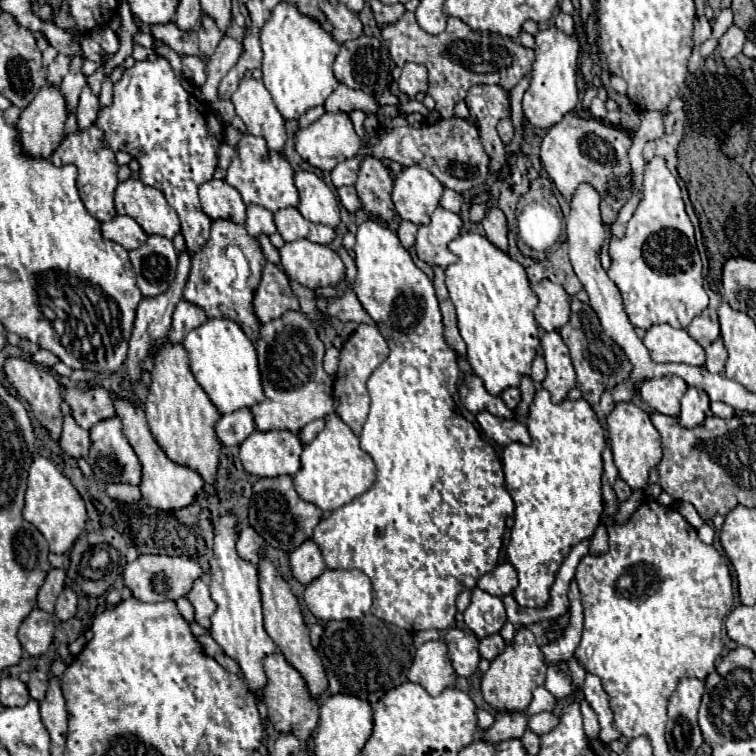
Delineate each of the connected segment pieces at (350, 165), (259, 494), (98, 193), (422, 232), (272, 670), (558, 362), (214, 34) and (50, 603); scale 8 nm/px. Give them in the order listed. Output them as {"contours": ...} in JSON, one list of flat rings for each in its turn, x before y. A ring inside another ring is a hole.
{"contours":[[[362,147,360,153,354,159,346,159,342,161,338,167,332,169,332,183,334,187,344,187,344,185,354,185,356,175,358,175,358,167,360,167,360,159,368,153,368,147]],[[280,475,272,479,264,477,254,483,254,495,250,503,250,525,264,537,264,541,270,547,282,549,286,553,294,551,298,545,302,545,306,539,312,537,312,531,318,525,320,517,322,511,316,505,300,499,288,475]],[[92,125,84,131,74,131,70,133,60,145,58,149,52,153,50,161,54,165,66,165,72,163,78,167,78,191,80,191,80,199,84,203,84,207,88,209,88,213,92,217,96,217,98,221,110,221,116,217,116,209,114,209,114,189,118,185,118,163,114,157,114,151,104,143,104,135,102,131]],[[438,207,428,225,420,225,416,233,416,255,426,261,430,267,440,265,446,269,448,265,456,263,456,255,448,251,448,243,460,235,462,219,460,215]],[[280,651,266,655,262,663,264,663,266,679,268,679,266,687,264,687,264,701,268,705,268,721,274,725,274,729,278,733,294,733,300,739,302,749,306,749,306,739,310,737,310,733,318,725,318,705,316,705,316,701,308,695,302,675,286,663,286,659]],[[558,331,544,333,542,351,548,367,548,375,542,381,542,387,550,391,552,401,560,403,566,399,568,391,576,385,576,371,568,353,568,347]],[[204,13,204,15,202,15,202,25,200,25,200,29,198,29,198,37,200,37,200,51,202,51,206,57,210,57,210,55,214,53,216,45,220,43,220,39,224,37,224,33,216,27,214,19]],[[62,569,48,571,48,577,38,591,38,609,54,615,54,603,56,603,56,597,60,595,60,591,64,589,64,581,66,581,66,573]]]}

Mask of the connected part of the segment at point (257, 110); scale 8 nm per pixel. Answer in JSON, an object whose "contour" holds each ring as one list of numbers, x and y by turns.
{"contour":[[242,77,236,93,232,95,236,115,246,123,248,133,266,139,268,149,282,153,286,141,284,117,276,109,272,95,260,79]]}

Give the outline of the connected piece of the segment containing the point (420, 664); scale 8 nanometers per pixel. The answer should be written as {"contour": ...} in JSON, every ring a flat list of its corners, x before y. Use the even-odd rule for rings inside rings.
{"contour":[[428,641,418,647,412,667,408,671,408,679,420,683,430,695,438,695,442,689,452,687,456,679,456,671,446,655,444,641]]}

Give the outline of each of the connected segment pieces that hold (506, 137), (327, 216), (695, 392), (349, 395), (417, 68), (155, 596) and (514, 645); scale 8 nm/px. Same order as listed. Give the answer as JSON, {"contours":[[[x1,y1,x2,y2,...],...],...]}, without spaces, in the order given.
{"contours":[[[502,119,496,125,496,131,498,131,498,135,500,135,500,139,502,139,504,145,508,145,512,141,512,137,514,137,514,127,512,127,512,121,510,119]],[[300,171,294,175,294,185,300,195,298,211,306,219,334,227,334,229,340,225,338,201,322,179,318,179,314,173]],[[690,387,686,391,686,395,682,397,682,409,680,409,680,415,678,415,678,423,686,429,698,427,706,417,708,403,710,403,708,395,702,389]],[[358,325,358,329,350,335,350,339,344,343,342,353,340,353,340,365,338,373,334,379,334,409,340,415,340,419,354,431,354,435,360,435,364,419,368,417,368,391,366,391,366,381,368,375,388,357,388,345,376,325]],[[406,63,402,67,402,75,398,79,398,87,408,97,416,97,418,93,426,93,426,89,428,89,426,67,418,65,418,63]],[[138,555,124,569,124,583,130,587,132,595,140,601,176,601,192,589,192,583,202,577,202,567,186,557,170,557,170,555]],[[520,627,506,649,492,659,490,669,482,677,482,693,486,703,504,711,524,711,532,701,532,691,544,685,546,663,540,647,536,645,534,633,528,627]]]}

